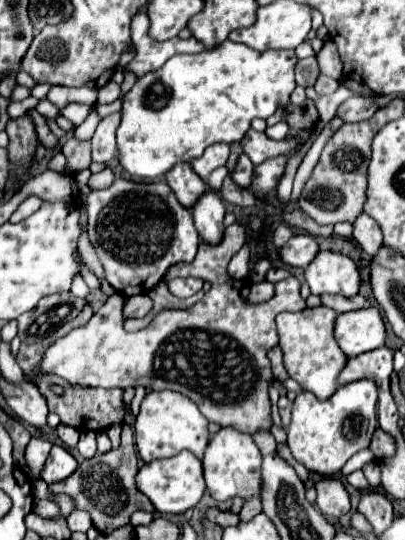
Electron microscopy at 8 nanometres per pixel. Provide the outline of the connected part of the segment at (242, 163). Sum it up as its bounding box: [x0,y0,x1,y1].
[229,153,253,189]

